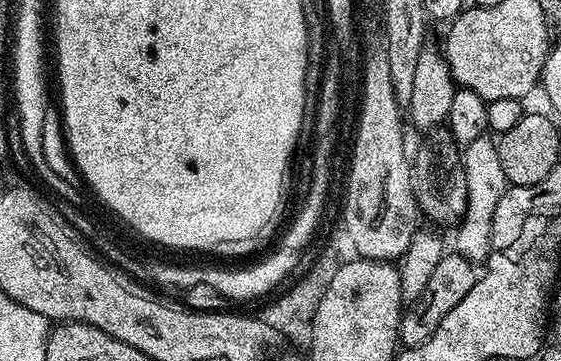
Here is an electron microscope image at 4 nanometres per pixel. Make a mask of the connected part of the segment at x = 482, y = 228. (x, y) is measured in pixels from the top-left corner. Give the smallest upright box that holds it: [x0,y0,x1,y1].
[453,136,508,263]

